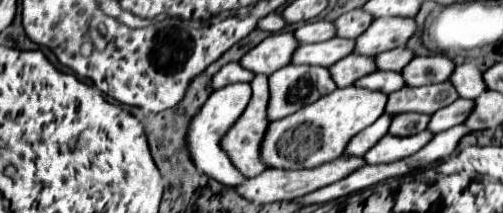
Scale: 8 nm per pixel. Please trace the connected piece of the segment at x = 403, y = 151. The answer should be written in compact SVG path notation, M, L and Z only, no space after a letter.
M422 131L422 133L410 135L410 137L386 135L366 153L364 159L366 159L366 163L372 163L372 165L400 161L402 157L410 157L412 153L422 149L422 145L426 145L430 141L430 137L434 137L434 133L430 133L430 131Z

